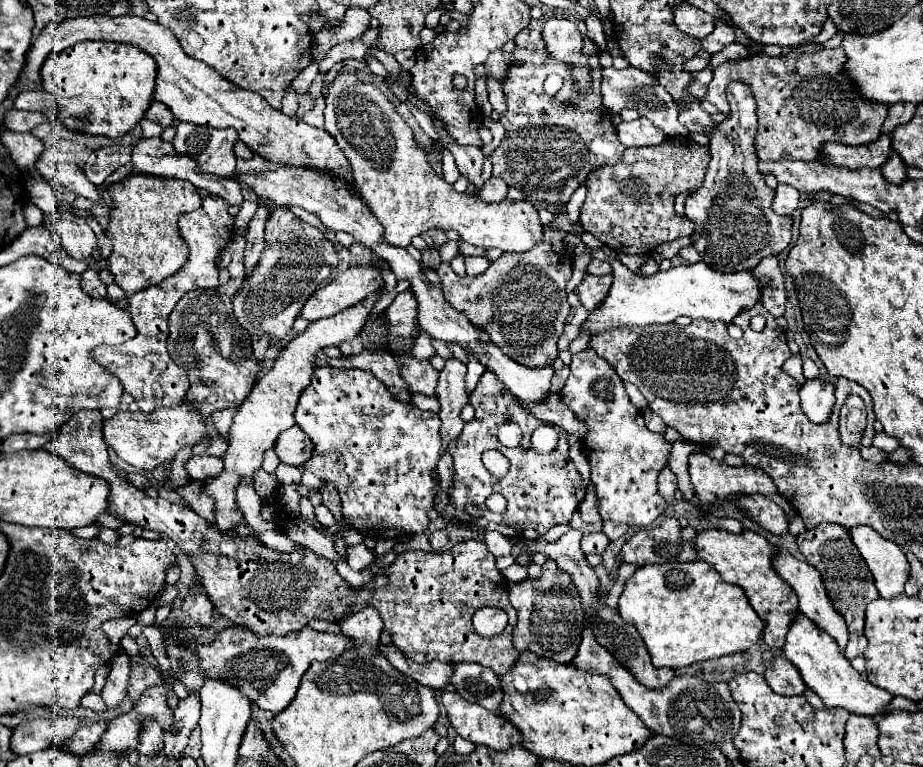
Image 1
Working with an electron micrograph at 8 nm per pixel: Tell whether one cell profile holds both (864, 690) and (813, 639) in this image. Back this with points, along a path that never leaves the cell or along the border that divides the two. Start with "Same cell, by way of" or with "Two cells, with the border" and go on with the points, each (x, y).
Same cell, by way of (836, 664)

